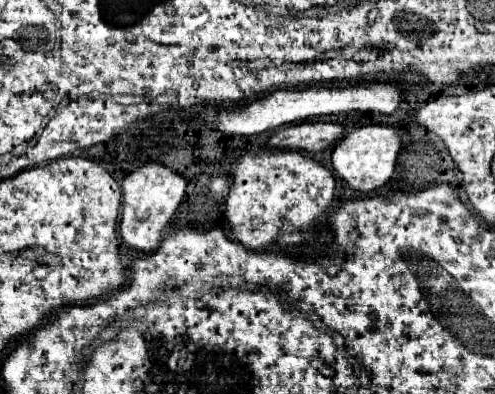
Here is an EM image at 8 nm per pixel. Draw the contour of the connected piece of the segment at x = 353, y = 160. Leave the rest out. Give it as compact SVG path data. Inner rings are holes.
M363 126L353 130L347 138L343 138L333 154L331 154L331 164L333 170L345 180L345 184L361 194L369 194L377 188L381 188L395 170L395 160L401 148L401 138L393 128L387 126Z

